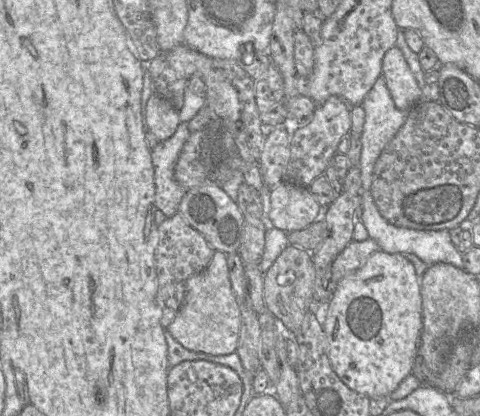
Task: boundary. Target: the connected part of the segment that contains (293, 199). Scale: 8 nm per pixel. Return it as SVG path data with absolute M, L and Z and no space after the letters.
M281 183L270 192L271 225L286 233L304 229L319 219L323 207L313 197L309 188Z

